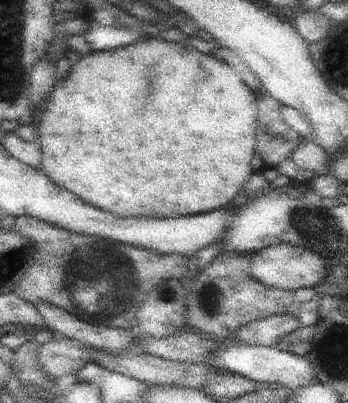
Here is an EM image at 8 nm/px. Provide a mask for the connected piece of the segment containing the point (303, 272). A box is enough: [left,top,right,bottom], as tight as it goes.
[250,243,329,292]

